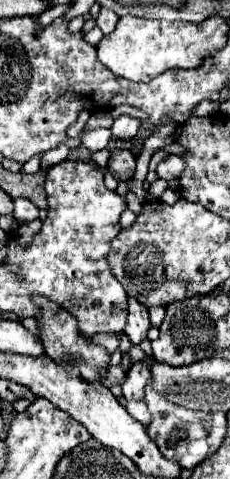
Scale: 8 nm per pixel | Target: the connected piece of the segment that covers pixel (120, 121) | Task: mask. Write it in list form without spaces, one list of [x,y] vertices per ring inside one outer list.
[[[122,115],[122,117],[118,117],[118,119],[114,121],[114,125],[112,125],[112,135],[120,137],[120,139],[132,139],[138,129],[140,129],[140,119]]]

